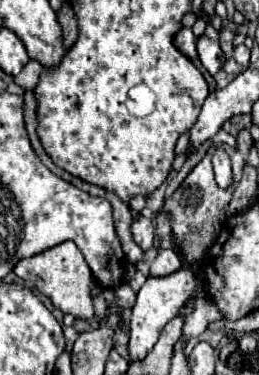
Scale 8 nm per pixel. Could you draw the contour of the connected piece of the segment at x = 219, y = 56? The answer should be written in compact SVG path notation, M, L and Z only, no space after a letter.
M202 36L200 40L198 40L198 58L200 58L200 62L202 62L202 66L214 76L220 68L222 68L222 64L224 64L224 52L220 50L220 44L218 42L214 42L214 40L210 40L208 36Z

